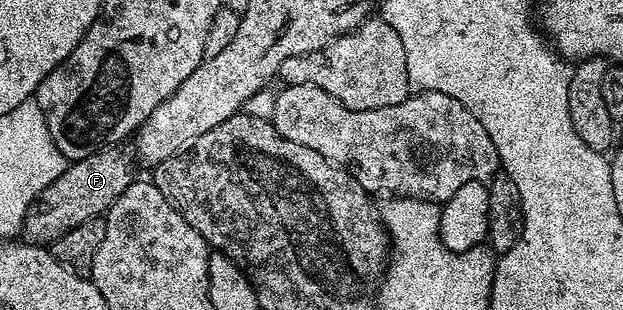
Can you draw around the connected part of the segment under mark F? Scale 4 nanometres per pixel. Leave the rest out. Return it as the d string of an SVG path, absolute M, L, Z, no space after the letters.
M123 147L102 149L99 153L89 155L80 161L72 161L67 169L45 191L41 191L38 199L31 204L23 220L22 236L28 242L50 246L65 231L73 231L77 223L85 223L85 219L103 217L111 204L129 187L133 180L131 161L133 157Z

